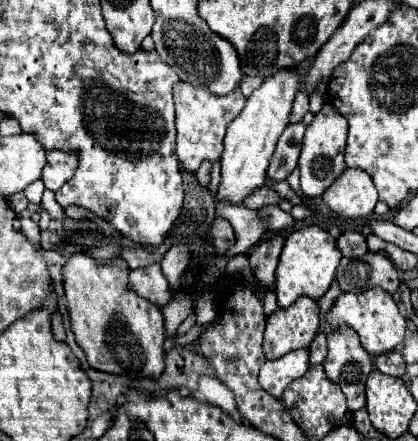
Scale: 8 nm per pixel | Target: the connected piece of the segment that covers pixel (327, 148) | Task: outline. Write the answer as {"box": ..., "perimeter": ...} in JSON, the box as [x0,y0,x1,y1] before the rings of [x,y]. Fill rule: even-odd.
{"box":[299,106,347,198],"perimeter":[[[323,106],[321,112],[315,114],[313,122],[305,130],[303,150],[299,156],[299,160],[301,160],[299,170],[303,174],[303,182],[309,182],[311,198],[321,196],[337,180],[337,176],[343,174],[343,170],[345,170],[345,162],[343,162],[345,142],[347,142],[347,120],[345,120],[345,116],[339,114],[337,108],[333,108],[333,106]]]}

